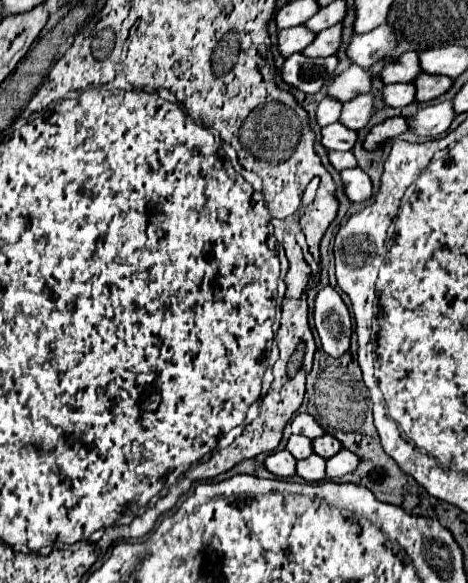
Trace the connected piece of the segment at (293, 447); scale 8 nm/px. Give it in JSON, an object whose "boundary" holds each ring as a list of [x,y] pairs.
{"boundary":[[[290,435],[286,449],[296,457],[296,459],[306,459],[312,455],[312,447],[310,447],[312,439],[306,439],[306,435]]]}

